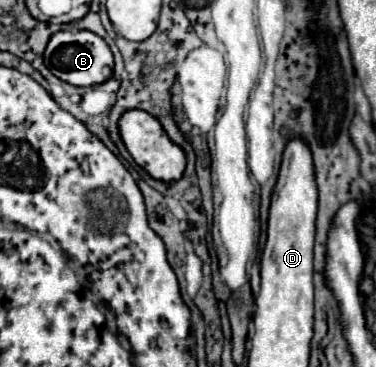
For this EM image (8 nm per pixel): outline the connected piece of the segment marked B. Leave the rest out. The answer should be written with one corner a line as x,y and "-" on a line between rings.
59,30
51,36
45,54
45,66
61,80
73,86
97,86
111,78
113,72
113,54
105,40
89,30

